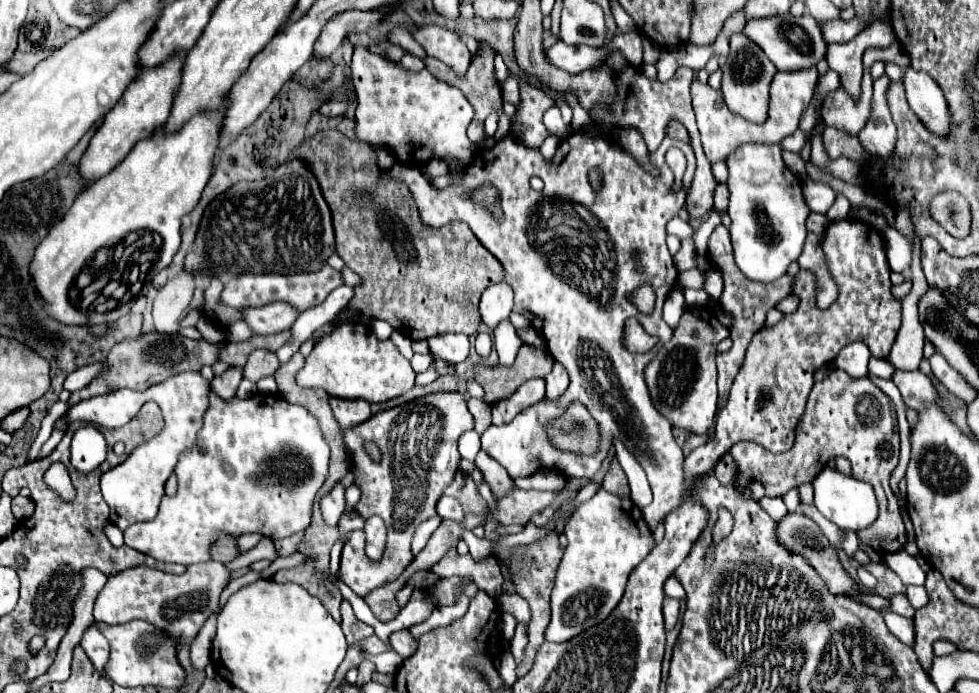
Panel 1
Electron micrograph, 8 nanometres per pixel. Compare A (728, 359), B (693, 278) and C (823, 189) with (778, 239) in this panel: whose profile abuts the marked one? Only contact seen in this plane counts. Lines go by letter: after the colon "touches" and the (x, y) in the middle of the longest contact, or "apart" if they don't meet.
A: touches (741, 270)
B: apart
C: touches (803, 197)

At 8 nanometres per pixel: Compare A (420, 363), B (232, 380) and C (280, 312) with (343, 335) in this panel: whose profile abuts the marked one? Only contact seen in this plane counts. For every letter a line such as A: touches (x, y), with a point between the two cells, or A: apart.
A: touches (412, 367)
B: apart
C: apart

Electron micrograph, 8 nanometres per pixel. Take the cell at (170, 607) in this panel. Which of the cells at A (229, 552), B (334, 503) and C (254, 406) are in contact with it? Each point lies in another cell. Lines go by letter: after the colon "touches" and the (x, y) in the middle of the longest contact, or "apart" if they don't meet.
A: touches (218, 561)
B: apart
C: touches (199, 563)

